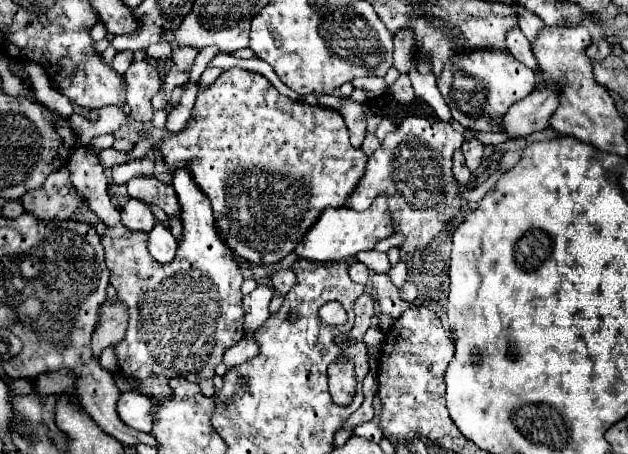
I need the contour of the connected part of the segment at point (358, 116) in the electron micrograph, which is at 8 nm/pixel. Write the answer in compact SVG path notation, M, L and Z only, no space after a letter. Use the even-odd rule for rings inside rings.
M342 99L342 105L338 107L338 113L344 117L344 123L350 131L350 143L352 147L360 149L360 143L366 135L366 113L362 109L362 103L348 99Z

